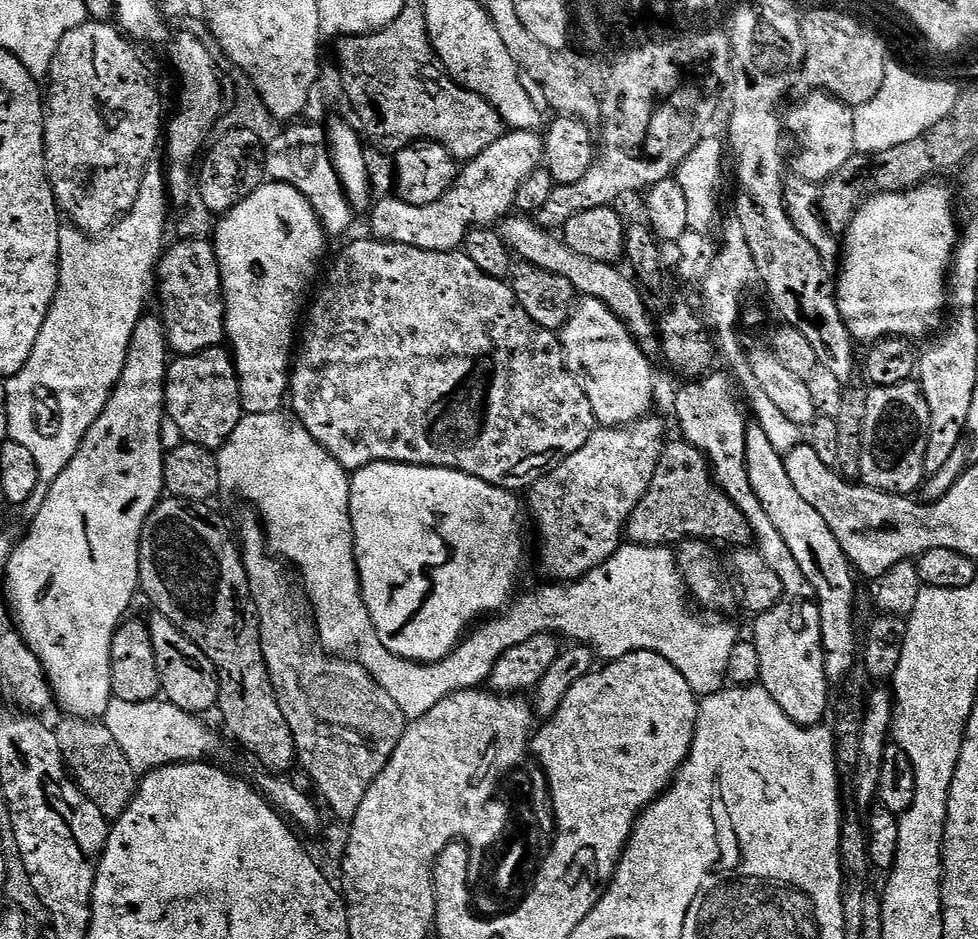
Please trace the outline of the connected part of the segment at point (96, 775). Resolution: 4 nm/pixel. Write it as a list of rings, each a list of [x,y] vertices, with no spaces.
[[[65,715],[60,725],[55,725],[54,731],[58,738],[58,750],[62,754],[64,763],[71,779],[79,784],[80,789],[102,810],[102,814],[109,822],[115,822],[130,806],[136,796],[138,775],[131,768],[131,762],[117,739],[100,720],[83,720],[77,716]]]

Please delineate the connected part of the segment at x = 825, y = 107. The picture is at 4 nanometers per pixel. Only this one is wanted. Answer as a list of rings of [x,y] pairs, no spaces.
[[[824,90],[811,93],[792,113],[787,113],[786,128],[796,135],[800,143],[800,153],[796,156],[795,175],[809,180],[812,184],[827,181],[837,174],[850,158],[857,154],[854,146],[854,108],[844,103],[839,96]]]

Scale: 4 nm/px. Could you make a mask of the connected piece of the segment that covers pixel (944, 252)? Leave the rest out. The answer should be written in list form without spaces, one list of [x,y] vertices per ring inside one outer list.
[[[925,182],[902,192],[882,192],[880,195],[873,195],[856,211],[856,216],[852,220],[848,231],[842,236],[842,260],[844,256],[844,265],[840,268],[840,276],[835,281],[835,291],[837,308],[840,311],[841,318],[844,319],[849,328],[849,334],[852,340],[861,342],[875,342],[883,340],[885,336],[902,336],[905,340],[920,342],[929,334],[935,333],[941,327],[942,319],[940,315],[945,315],[946,305],[950,300],[950,289],[948,287],[948,277],[952,266],[952,257],[955,253],[958,243],[958,220],[956,224],[956,208],[952,205],[952,192],[944,184],[938,182]]]

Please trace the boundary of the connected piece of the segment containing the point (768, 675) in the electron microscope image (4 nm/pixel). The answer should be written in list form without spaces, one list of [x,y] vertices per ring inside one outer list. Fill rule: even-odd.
[[[712,372],[703,378],[685,383],[686,386],[677,394],[674,410],[680,426],[679,435],[689,444],[693,444],[703,456],[708,457],[716,484],[742,510],[752,528],[762,558],[778,574],[778,578],[782,578],[782,598],[773,608],[755,617],[756,629],[750,633],[758,650],[758,684],[767,690],[774,702],[778,702],[778,706],[782,706],[782,710],[795,724],[811,728],[819,725],[823,721],[820,719],[827,714],[830,691],[822,650],[820,607],[816,605],[814,586],[806,582],[806,574],[802,574],[794,554],[790,554],[790,549],[786,547],[782,534],[774,530],[774,522],[770,522],[770,514],[762,510],[758,494],[754,494],[746,462],[749,421],[740,408],[733,379],[727,373],[716,373]]]

